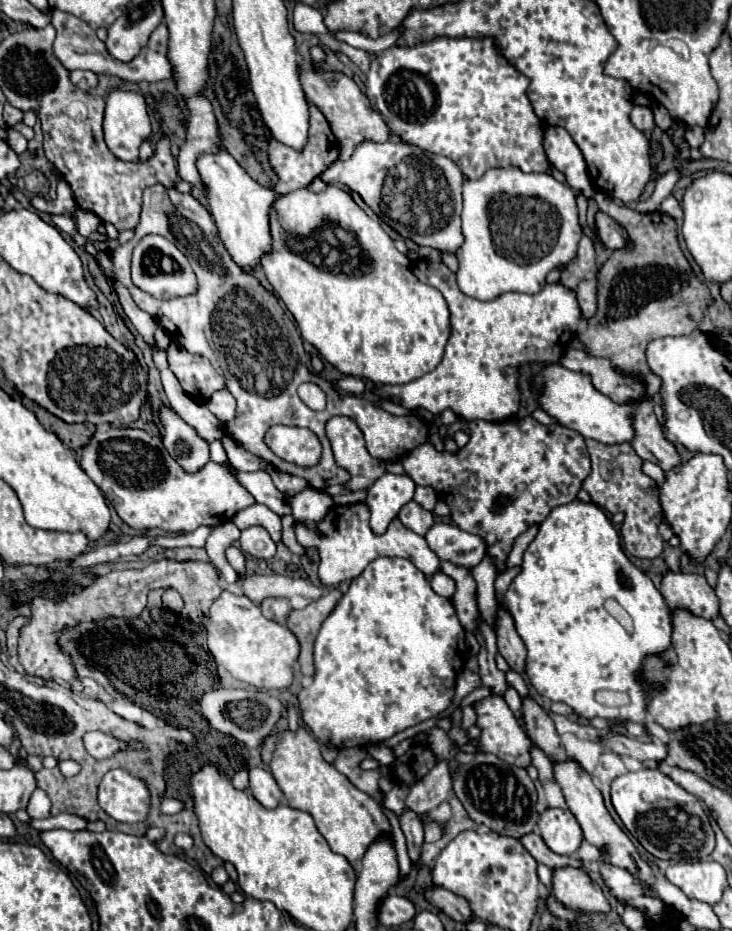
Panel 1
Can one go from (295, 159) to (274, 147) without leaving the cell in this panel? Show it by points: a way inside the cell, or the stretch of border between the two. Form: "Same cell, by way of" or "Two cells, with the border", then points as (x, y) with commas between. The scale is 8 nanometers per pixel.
Same cell, by way of (280, 150)

